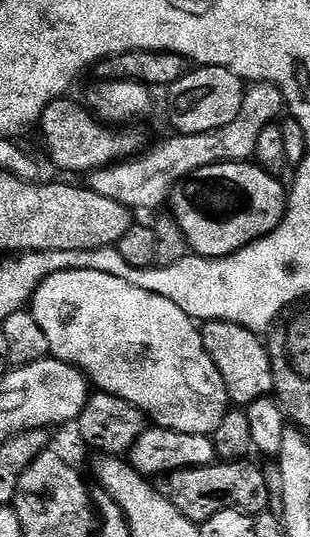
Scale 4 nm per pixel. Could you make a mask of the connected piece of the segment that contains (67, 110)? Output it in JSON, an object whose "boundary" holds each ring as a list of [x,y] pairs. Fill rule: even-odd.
{"boundary":[[[61,99],[52,101],[44,108],[38,122],[38,130],[44,136],[44,145],[48,148],[48,157],[55,168],[65,169],[79,175],[87,175],[93,169],[104,169],[118,161],[127,161],[143,152],[149,144],[148,137],[136,127],[109,127],[97,121],[91,109],[76,101]]]}

